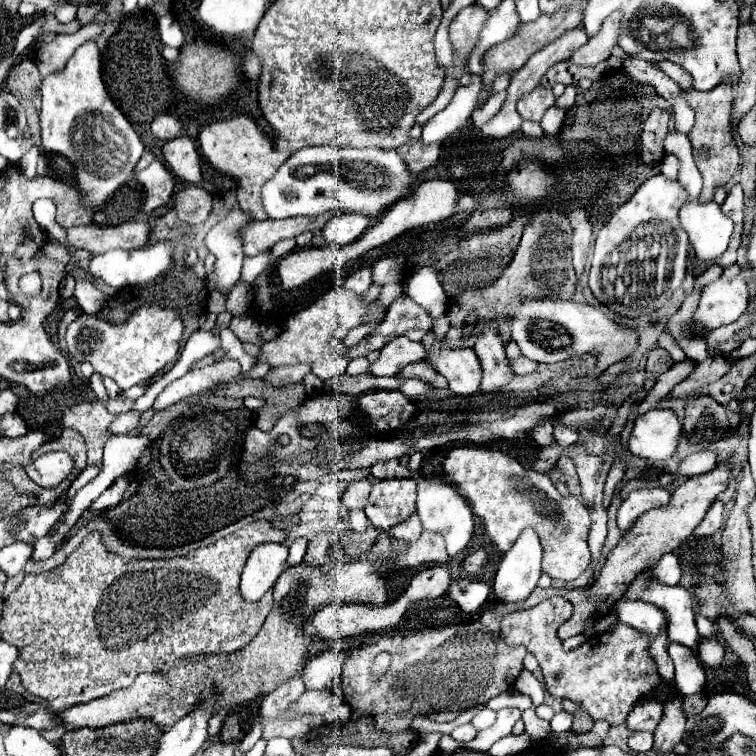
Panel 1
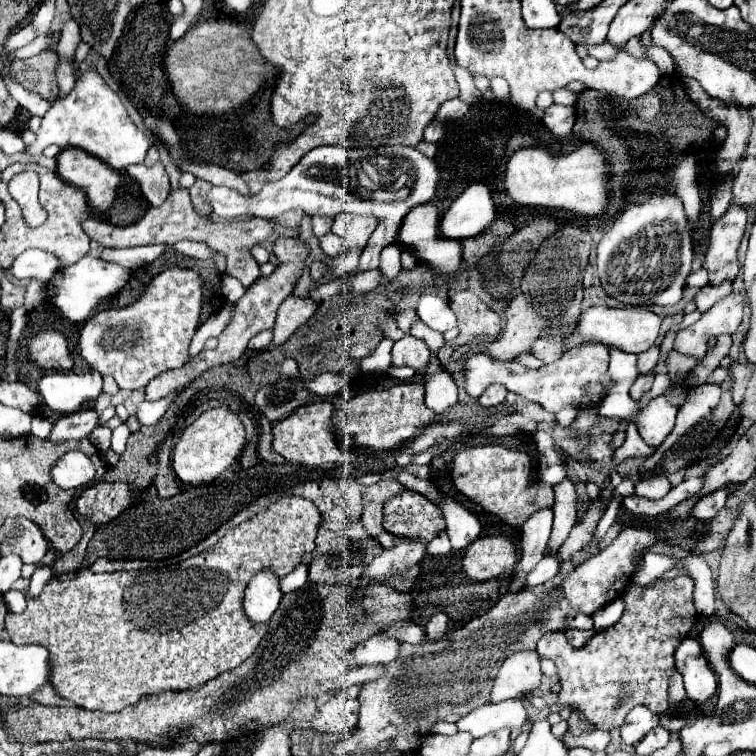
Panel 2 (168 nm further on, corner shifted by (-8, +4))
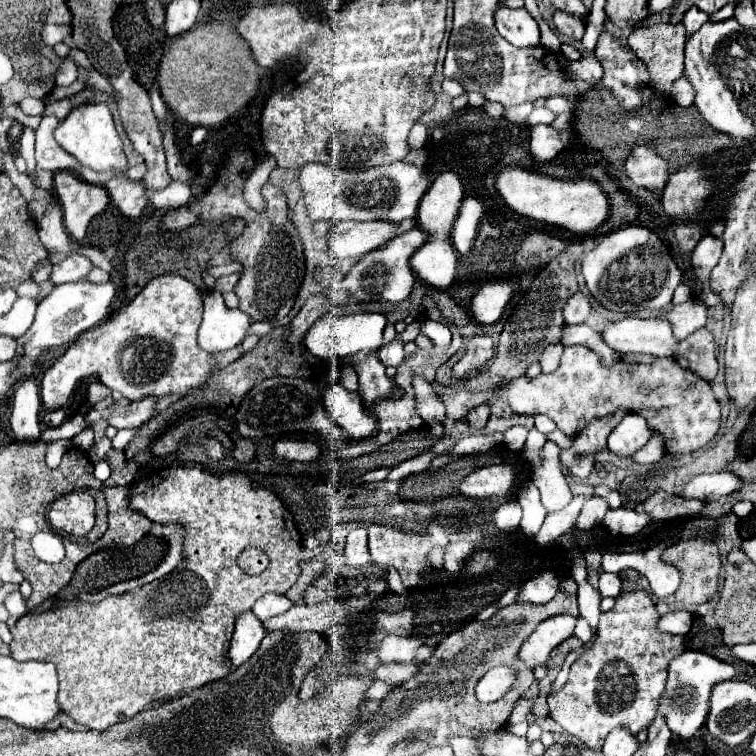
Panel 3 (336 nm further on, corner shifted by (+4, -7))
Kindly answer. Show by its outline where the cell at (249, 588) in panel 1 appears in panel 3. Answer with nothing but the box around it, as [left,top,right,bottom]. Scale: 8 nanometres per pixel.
[228,610,266,668]

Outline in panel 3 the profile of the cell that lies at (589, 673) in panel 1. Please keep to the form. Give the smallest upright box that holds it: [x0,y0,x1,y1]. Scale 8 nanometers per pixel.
[548,590,684,750]

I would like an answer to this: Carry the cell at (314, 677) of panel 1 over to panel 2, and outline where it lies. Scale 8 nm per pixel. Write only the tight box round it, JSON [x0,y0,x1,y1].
[352,635,400,665]

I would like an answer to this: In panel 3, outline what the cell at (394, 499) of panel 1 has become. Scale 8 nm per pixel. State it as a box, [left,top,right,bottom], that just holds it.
[368,524,448,588]

